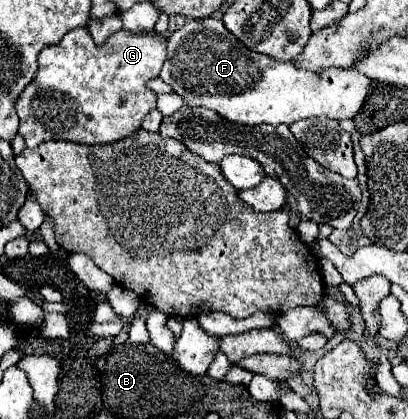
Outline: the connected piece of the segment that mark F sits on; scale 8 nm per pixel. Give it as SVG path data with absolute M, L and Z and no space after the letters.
M206 17L200 21L194 19L168 37L168 55L160 71L160 79L172 85L174 93L182 95L186 105L208 107L212 111L218 111L224 119L240 125L292 125L308 117L330 117L336 121L352 119L362 109L368 95L374 93L374 81L366 75L360 75L358 71L336 67L308 71L296 67L294 61L278 61L270 55L256 53L244 47L244 43L240 43L216 17Z

